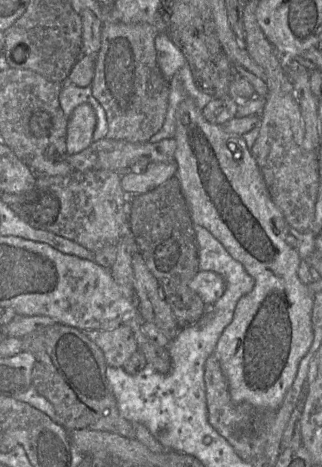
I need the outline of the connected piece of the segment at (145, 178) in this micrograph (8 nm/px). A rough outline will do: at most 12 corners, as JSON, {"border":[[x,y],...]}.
{"border":[[175,161],[149,162],[122,173],[127,196],[144,194],[176,176]]}

